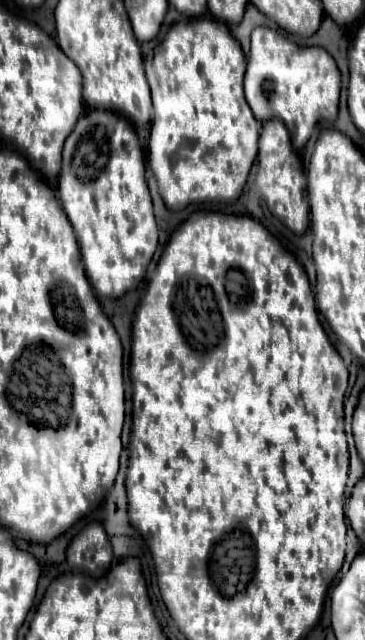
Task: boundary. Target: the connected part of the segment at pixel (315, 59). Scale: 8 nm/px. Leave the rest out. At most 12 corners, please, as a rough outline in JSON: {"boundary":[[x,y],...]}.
{"boundary":[[251,33],[247,103],[285,121],[301,151],[337,117],[339,69],[323,47]]}

